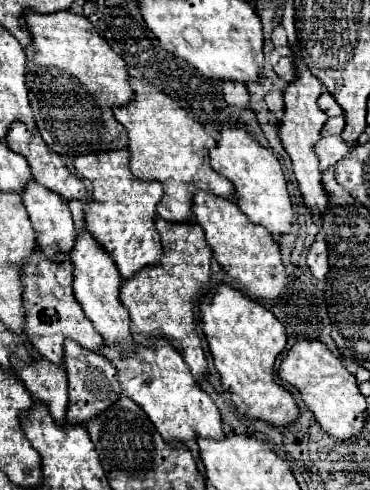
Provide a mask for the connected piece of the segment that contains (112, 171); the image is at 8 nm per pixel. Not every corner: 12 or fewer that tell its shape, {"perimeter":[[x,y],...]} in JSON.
{"perimeter":[[128,150],[74,158],[94,186],[86,230],[122,278],[154,264],[162,184]]}

